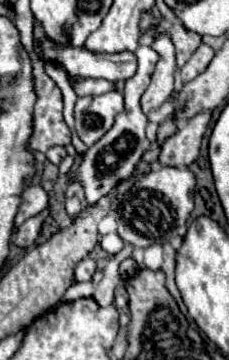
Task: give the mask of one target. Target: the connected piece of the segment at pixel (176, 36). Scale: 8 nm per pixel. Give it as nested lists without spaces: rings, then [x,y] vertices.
[[[173,23],[169,27],[169,37],[175,45],[177,51],[177,65],[183,67],[183,63],[197,51],[197,47],[201,45],[201,35],[193,33],[193,31],[185,31],[185,27],[181,27],[181,23]]]

